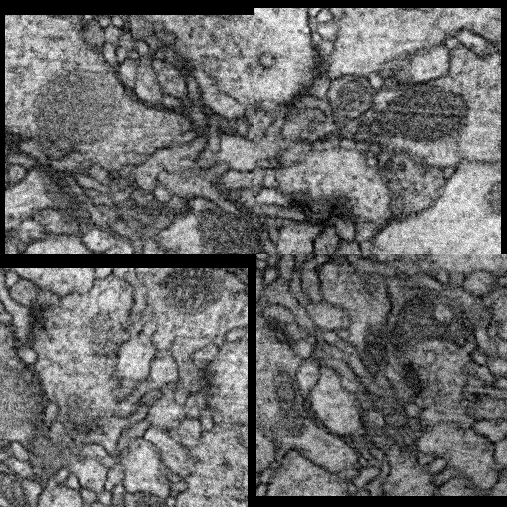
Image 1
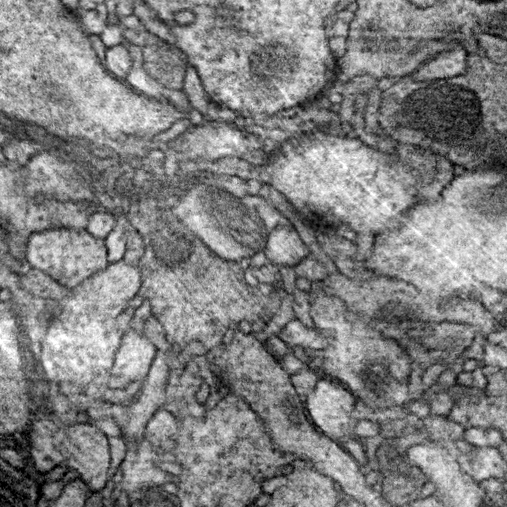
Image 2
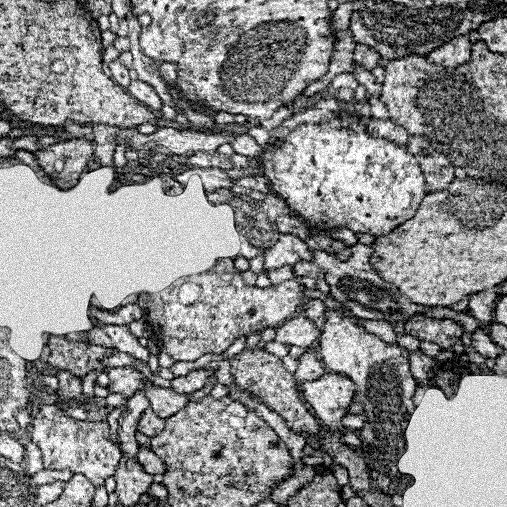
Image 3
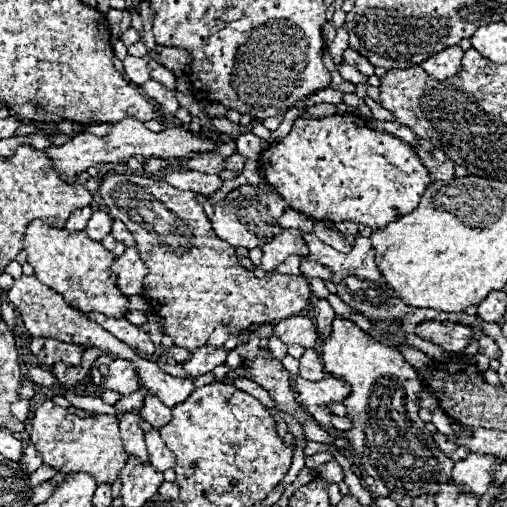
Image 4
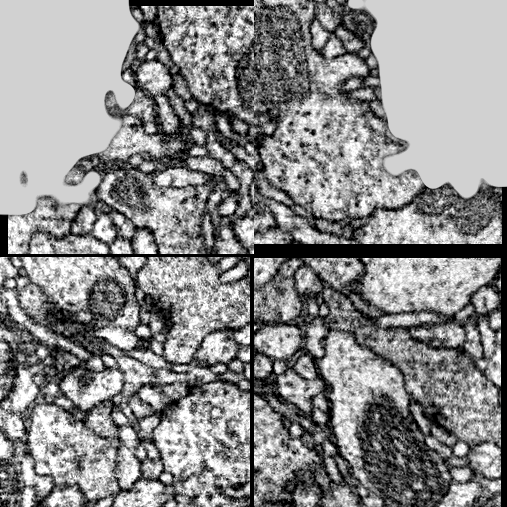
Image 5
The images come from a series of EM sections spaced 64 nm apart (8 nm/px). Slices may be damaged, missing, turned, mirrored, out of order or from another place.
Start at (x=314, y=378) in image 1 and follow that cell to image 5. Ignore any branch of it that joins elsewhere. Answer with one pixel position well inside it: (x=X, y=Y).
(x=305, y=368)

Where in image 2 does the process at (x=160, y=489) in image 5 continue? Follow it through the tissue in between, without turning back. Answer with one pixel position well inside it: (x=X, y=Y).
(x=140, y=467)

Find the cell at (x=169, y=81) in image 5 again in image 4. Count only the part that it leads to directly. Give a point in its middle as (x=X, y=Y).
(x=136, y=69)

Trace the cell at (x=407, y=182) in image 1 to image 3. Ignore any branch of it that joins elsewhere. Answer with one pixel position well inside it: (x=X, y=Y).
(x=439, y=174)

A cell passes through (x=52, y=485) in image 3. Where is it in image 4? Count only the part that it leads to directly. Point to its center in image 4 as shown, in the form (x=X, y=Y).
(x=46, y=490)

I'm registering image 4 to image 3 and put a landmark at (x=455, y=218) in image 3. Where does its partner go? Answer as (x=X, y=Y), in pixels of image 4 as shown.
(x=459, y=213)

